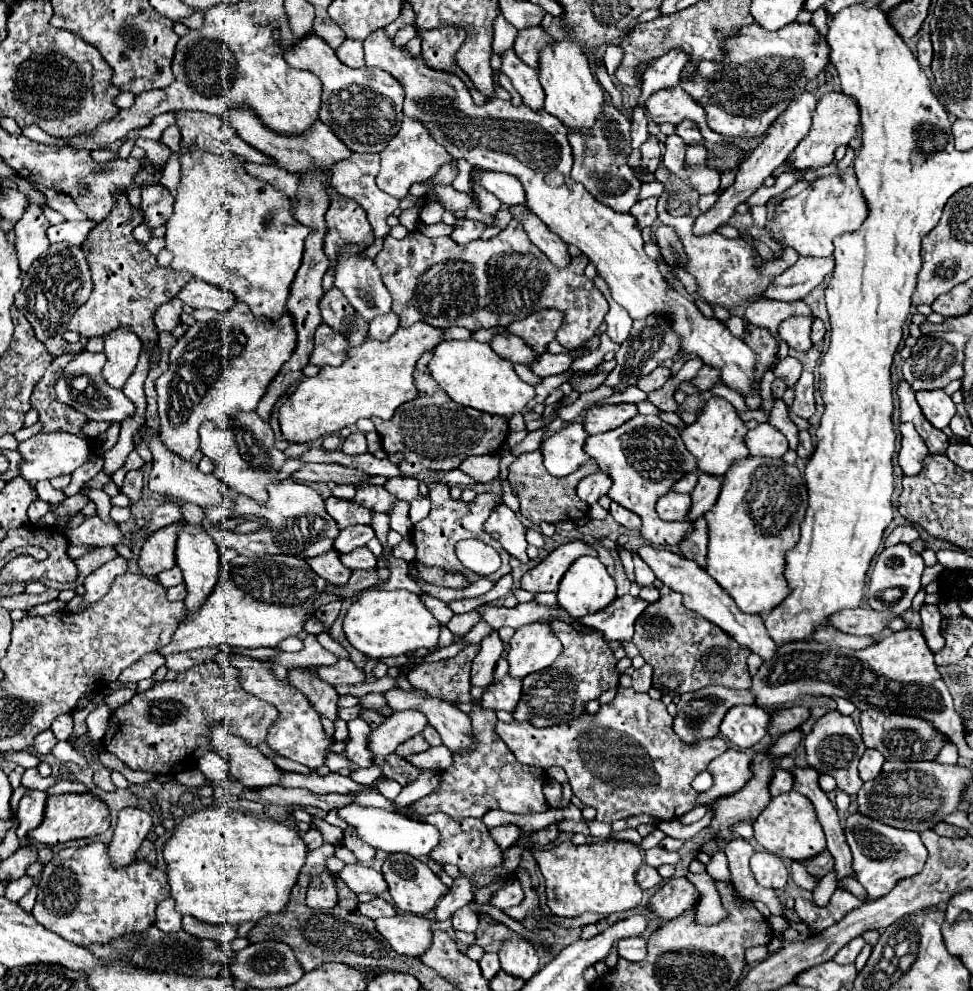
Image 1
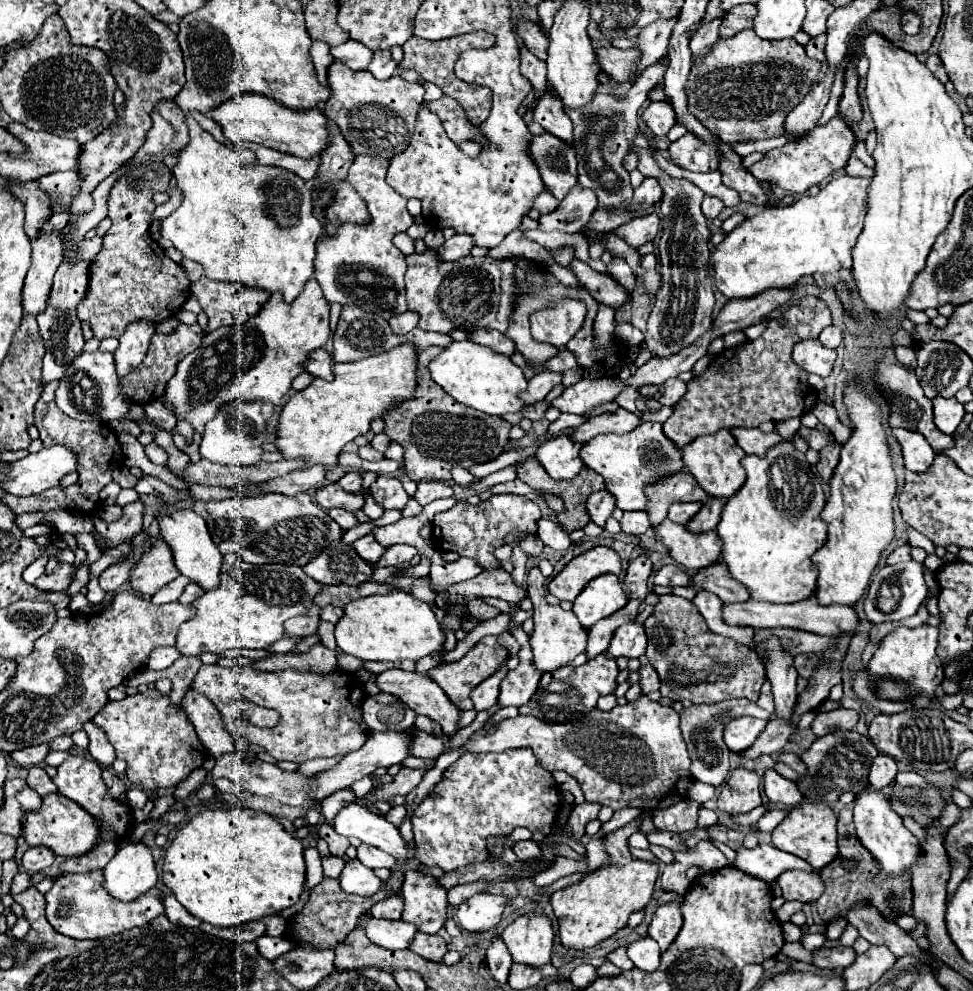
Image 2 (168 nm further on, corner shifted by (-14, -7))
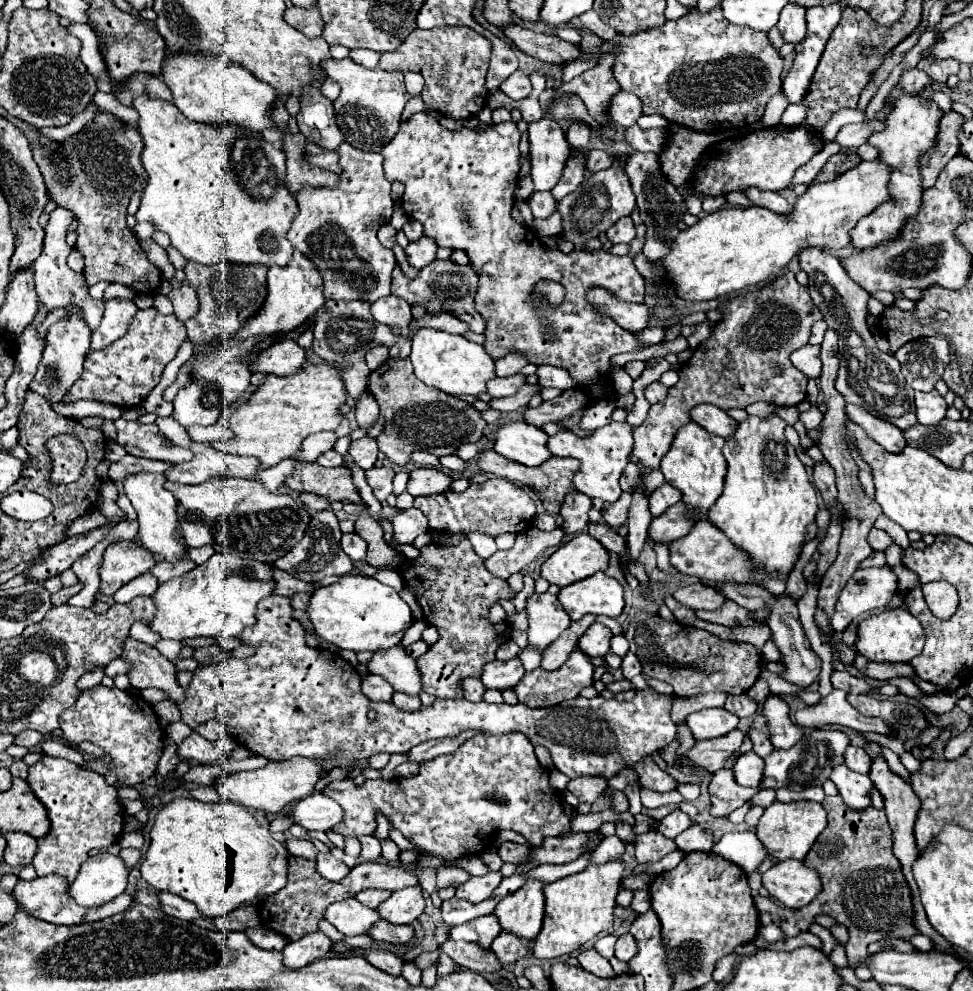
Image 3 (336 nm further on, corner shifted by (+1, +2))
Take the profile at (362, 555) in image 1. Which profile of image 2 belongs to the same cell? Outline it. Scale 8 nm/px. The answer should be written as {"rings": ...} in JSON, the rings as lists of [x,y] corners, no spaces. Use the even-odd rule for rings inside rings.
{"rings":[[[391,545],[391,547],[387,547],[387,549],[383,551],[383,557],[381,557],[375,565],[371,565],[371,567],[373,567],[373,569],[377,569],[377,567],[387,567],[387,565],[401,567],[403,563],[409,563],[415,555],[417,555],[417,551],[415,551],[415,547],[411,547],[411,545]]]}

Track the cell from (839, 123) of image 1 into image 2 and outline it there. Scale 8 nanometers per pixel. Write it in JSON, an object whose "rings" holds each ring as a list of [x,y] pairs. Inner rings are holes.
{"rings":[[[833,117],[829,123],[815,127],[811,133],[807,133],[803,139],[799,139],[799,143],[795,143],[795,145],[789,143],[789,145],[783,145],[781,149],[769,151],[761,161],[753,163],[749,167],[749,171],[759,181],[769,181],[789,193],[795,191],[795,193],[803,195],[809,187],[821,185],[821,183],[829,181],[835,173],[839,173],[847,165],[855,143],[857,143],[857,137],[855,137],[853,127],[847,121],[843,121],[841,117]]]}

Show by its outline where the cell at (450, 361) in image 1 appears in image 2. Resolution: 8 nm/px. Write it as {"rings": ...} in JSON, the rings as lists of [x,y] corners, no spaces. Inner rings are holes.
{"rings":[[[455,341],[449,345],[429,363],[429,371],[433,381],[453,399],[477,411],[501,417],[505,413],[521,413],[525,409],[525,401],[519,397],[519,393],[527,389],[523,371],[509,357],[503,357],[501,353],[495,353],[483,345],[475,345],[473,341]]]}

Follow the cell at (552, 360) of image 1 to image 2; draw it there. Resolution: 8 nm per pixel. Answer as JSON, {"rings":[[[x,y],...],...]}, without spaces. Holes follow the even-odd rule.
{"rings":[[[541,371],[537,373],[531,381],[529,381],[529,387],[525,393],[521,393],[523,401],[527,405],[535,403],[535,401],[541,401],[545,399],[545,395],[563,381],[563,373],[557,373],[557,371]]]}

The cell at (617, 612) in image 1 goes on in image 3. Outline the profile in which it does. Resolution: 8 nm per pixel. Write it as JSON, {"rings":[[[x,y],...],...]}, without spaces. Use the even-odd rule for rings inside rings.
{"rings":[[[594,622],[578,640],[578,650],[588,656],[604,656],[610,650],[610,638],[612,632],[606,626]]]}

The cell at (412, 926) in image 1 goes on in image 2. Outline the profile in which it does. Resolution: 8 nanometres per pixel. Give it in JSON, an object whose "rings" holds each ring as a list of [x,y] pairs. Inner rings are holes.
{"rings":[[[371,919],[363,923],[367,937],[385,949],[409,949],[411,937],[415,937],[417,927],[407,925],[405,921],[387,921],[387,919]]]}

